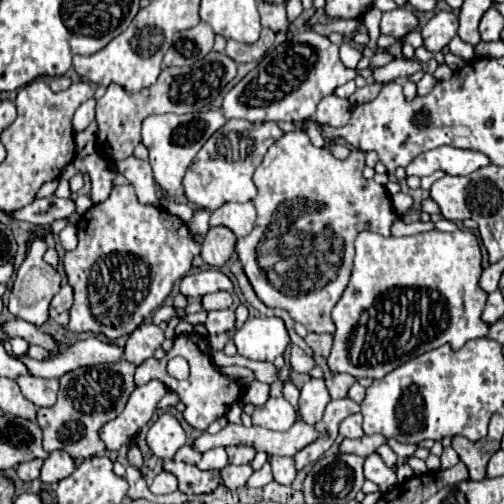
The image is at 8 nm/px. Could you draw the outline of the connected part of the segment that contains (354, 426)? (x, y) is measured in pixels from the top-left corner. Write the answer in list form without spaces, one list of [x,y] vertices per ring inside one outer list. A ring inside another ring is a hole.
[[[351,414],[349,418],[345,418],[339,426],[339,434],[345,438],[361,438],[363,436],[363,428],[361,428],[361,414]]]

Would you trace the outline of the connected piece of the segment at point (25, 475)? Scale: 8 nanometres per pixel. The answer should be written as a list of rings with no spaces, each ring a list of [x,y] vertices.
[[[29,460],[29,462],[23,462],[19,468],[17,468],[17,474],[21,480],[29,482],[29,480],[35,480],[39,478],[39,472],[41,472],[41,466],[43,466],[43,460]]]

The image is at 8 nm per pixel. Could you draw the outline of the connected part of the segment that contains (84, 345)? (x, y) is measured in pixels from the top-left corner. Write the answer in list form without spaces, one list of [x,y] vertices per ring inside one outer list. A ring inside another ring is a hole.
[[[91,336],[87,340],[79,340],[77,344],[71,344],[61,354],[43,360],[33,360],[29,356],[21,356],[25,366],[33,376],[41,378],[61,378],[63,374],[81,368],[81,366],[101,366],[111,364],[123,358],[123,348],[117,344],[101,342],[99,338]]]

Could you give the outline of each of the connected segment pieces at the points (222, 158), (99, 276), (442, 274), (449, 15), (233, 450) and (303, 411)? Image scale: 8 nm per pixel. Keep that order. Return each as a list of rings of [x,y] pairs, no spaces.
[[[227,120],[227,124],[219,128],[205,142],[205,146],[199,150],[199,154],[195,156],[195,162],[191,164],[191,168],[183,178],[183,188],[189,202],[213,212],[227,202],[253,200],[257,190],[251,176],[255,168],[261,164],[269,146],[277,142],[283,134],[285,132],[277,126],[277,122],[251,124],[247,120]]]
[[[131,184],[115,186],[105,202],[89,208],[77,224],[77,234],[77,248],[63,258],[67,282],[75,290],[67,328],[105,334],[111,340],[141,326],[169,296],[175,280],[191,270],[191,260],[201,252],[201,244],[179,216],[153,204],[141,204]]]
[[[469,230],[457,232],[421,232],[415,236],[381,236],[375,232],[361,232],[355,238],[355,264],[351,280],[333,308],[333,322],[337,326],[333,350],[327,358],[331,372],[345,372],[355,378],[383,378],[387,372],[405,364],[407,360],[451,344],[459,350],[467,340],[487,336],[489,324],[481,320],[487,292],[479,286],[481,278],[481,248],[477,236]]]
[[[437,12],[421,30],[425,48],[431,52],[439,52],[457,34],[457,26],[459,20],[455,12]]]
[[[227,446],[225,450],[229,454],[229,464],[251,464],[255,458],[255,448],[251,446]]]
[[[311,378],[303,388],[301,388],[301,398],[299,398],[299,414],[303,422],[307,424],[317,424],[323,418],[325,406],[329,404],[331,396],[325,388],[323,380]]]

